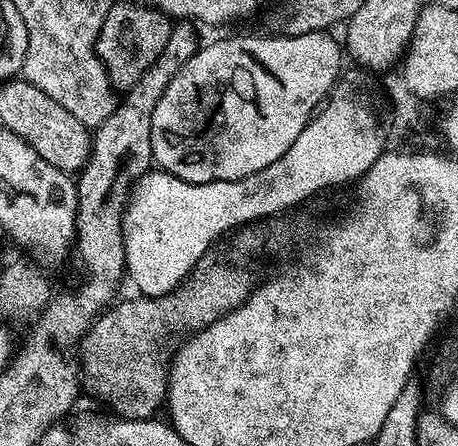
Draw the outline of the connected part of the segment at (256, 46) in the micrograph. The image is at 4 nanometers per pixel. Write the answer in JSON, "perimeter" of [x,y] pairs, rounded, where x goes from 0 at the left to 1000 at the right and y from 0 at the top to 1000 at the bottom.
{"perimeter":[[[710,67],[675,72],[657,81],[607,81],[609,85],[572,85],[566,76],[522,76],[515,85],[478,85],[472,94],[456,96],[454,103],[452,96],[437,101],[432,117],[404,143],[404,152],[395,152],[395,161],[386,161],[378,179],[369,179],[369,197],[360,197],[352,224],[343,224],[343,242],[334,242],[330,352],[336,370],[349,381],[367,381],[378,395],[421,413],[526,404],[526,395],[544,395],[552,386],[570,386],[570,377],[587,377],[596,359],[631,341],[640,314],[657,305],[666,278],[679,271],[683,258],[699,244],[701,231],[729,202],[734,184],[745,173],[740,137],[753,130],[753,121],[745,110],[742,87],[738,94],[727,78],[729,74]]]}

